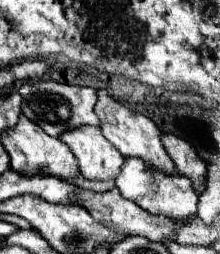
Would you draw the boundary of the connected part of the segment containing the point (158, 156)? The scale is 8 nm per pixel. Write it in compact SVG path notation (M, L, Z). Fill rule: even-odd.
M99 89L97 91L97 105L95 105L95 113L101 121L101 131L105 135L105 139L109 143L113 143L123 157L141 157L145 159L147 163L151 163L151 167L155 169L161 169L169 175L175 173L175 165L171 161L171 157L167 155L167 151L163 149L163 143L161 143L161 131L157 129L157 125L145 117L143 113L137 113L137 111L131 111L127 105L115 101L113 97L109 97L109 93L105 89Z

